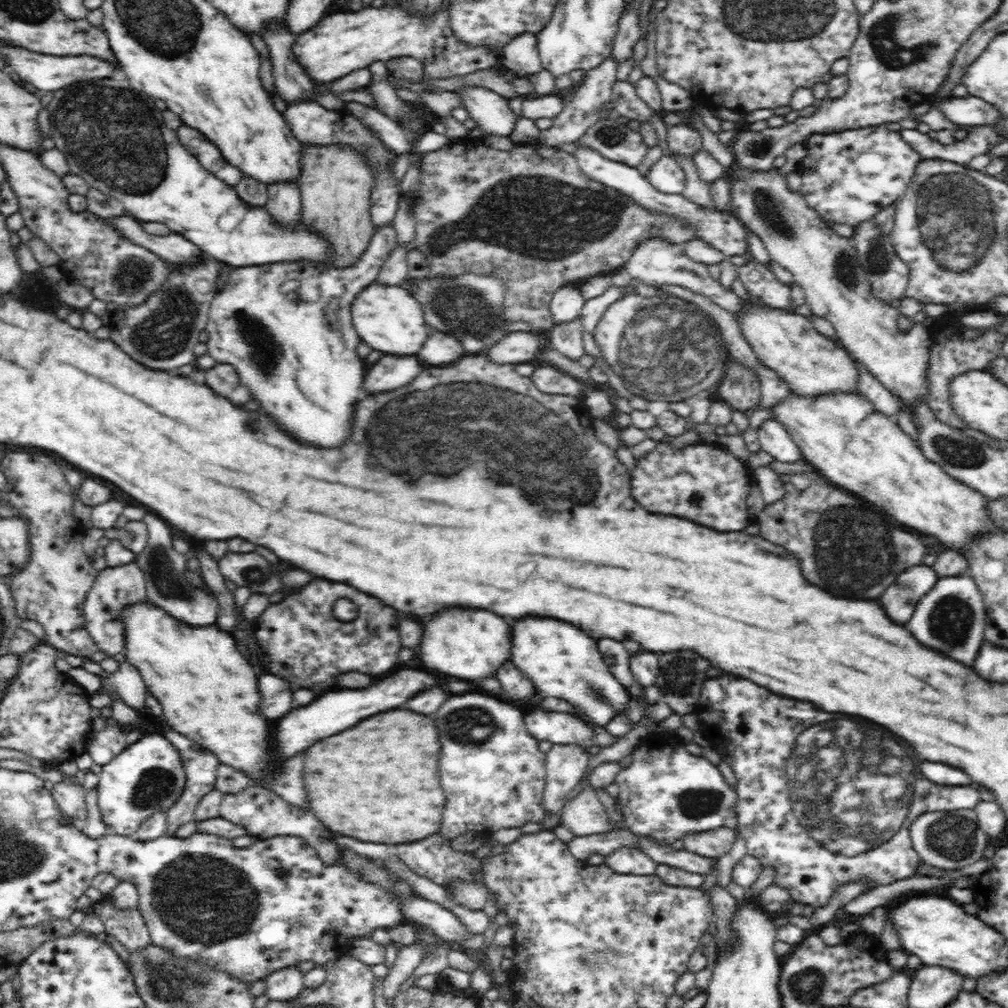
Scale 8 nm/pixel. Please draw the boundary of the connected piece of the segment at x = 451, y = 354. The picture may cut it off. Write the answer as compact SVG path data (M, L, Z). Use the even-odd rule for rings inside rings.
M432 331L424 344L418 357L424 364L451 364L454 360L466 356L460 342L456 342L454 336L442 334L440 331Z

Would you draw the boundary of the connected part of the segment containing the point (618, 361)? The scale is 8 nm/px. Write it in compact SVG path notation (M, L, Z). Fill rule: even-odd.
M632 286L622 287L622 298L602 314L598 326L594 328L593 338L603 360L623 379L633 395L646 399L649 411L655 418L668 410L669 402L685 401L700 392L716 392L724 380L730 360L720 326L708 312L680 296L644 296L644 292L635 292Z

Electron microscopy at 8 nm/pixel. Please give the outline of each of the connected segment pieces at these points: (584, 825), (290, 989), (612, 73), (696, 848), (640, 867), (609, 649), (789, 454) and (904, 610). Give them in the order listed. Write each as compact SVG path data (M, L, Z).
M594 790L580 791L567 801L561 812L560 823L578 837L603 835L615 828Z
M286 966L274 972L271 976L265 978L266 990L265 994L268 1000L292 1000L296 998L305 988L303 985L303 974L298 966Z
M610 54L600 66L586 71L582 82L574 88L572 100L564 105L562 112L556 118L553 118L550 128L540 131L537 142L556 149L561 144L578 141L584 136L586 130L600 119L599 112L604 109L604 104L611 101L612 86L614 80L617 80L617 68L618 62Z
M721 827L707 832L689 833L682 840L686 851L718 860L730 852L737 836L737 830Z
M618 848L604 858L603 864L614 873L639 876L654 875L658 866L652 858L636 848Z
M602 638L602 640L598 640L598 648L600 648L600 652L602 652L602 656L604 656L604 662L608 664L610 672L628 688L627 691L631 695L631 698L633 698L633 700L644 698L643 686L640 686L640 684L634 680L634 676L632 676L632 672L630 672L630 656L628 656L628 652L624 650L624 646L622 646L620 642L616 642L616 640Z
M770 419L756 431L761 450L776 461L794 463L803 460L803 454L792 440L791 434L776 419Z
M914 566L896 578L896 582L884 592L882 604L896 616L896 620L908 622L912 616L912 608L916 608L916 600L928 592L938 580L938 574L929 566Z

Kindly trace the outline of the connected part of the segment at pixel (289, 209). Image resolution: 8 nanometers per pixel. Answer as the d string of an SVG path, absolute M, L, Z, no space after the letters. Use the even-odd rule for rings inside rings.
M278 179L267 185L266 208L276 221L300 220L301 190L296 179Z

